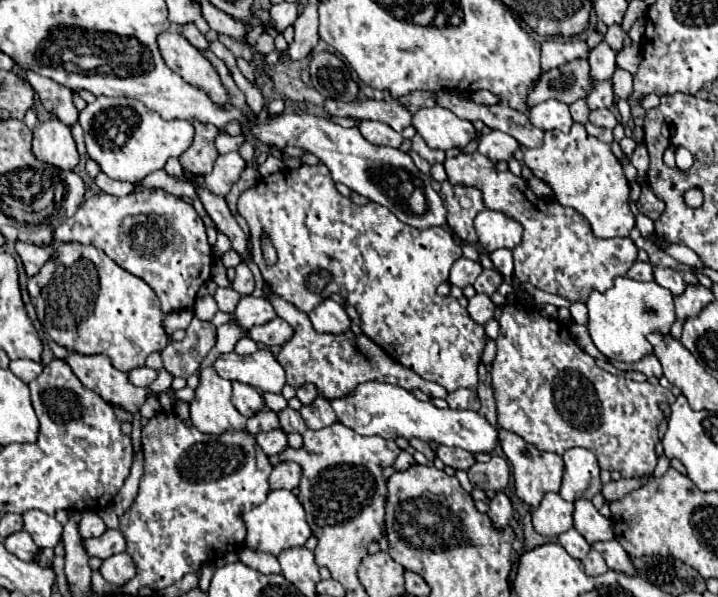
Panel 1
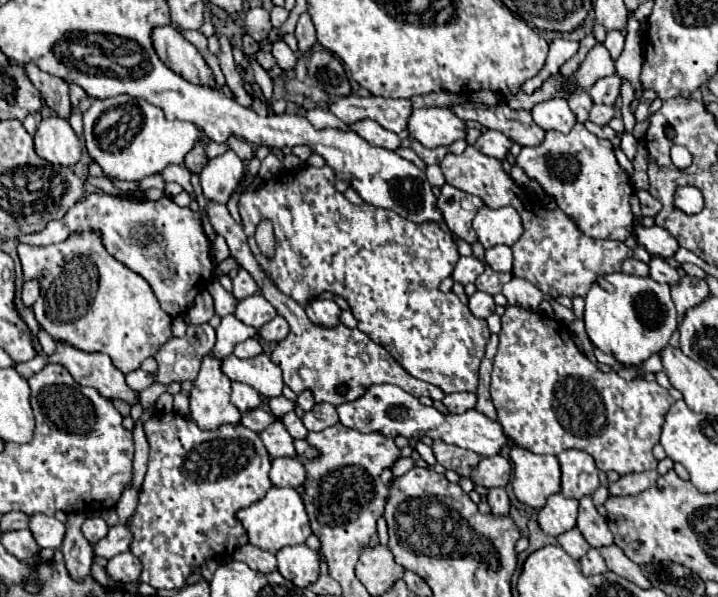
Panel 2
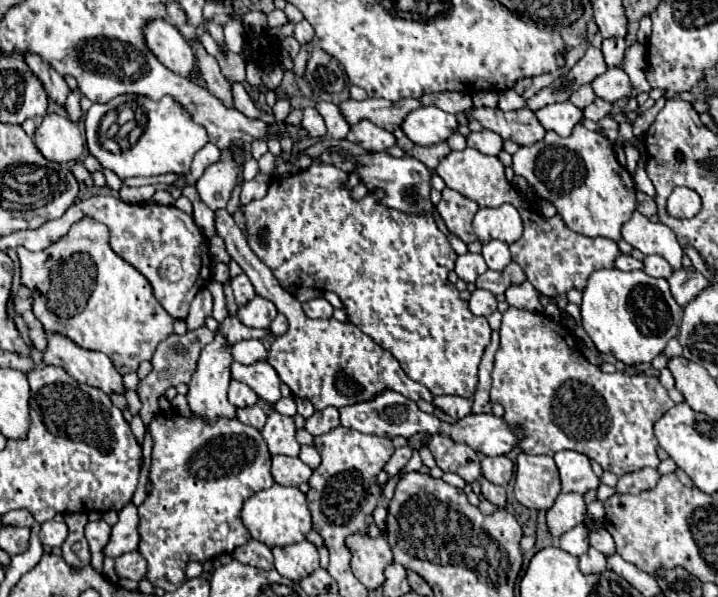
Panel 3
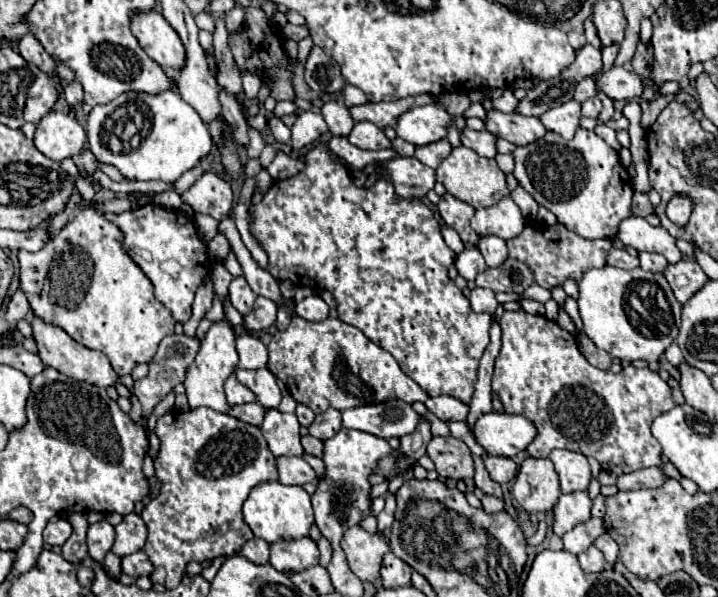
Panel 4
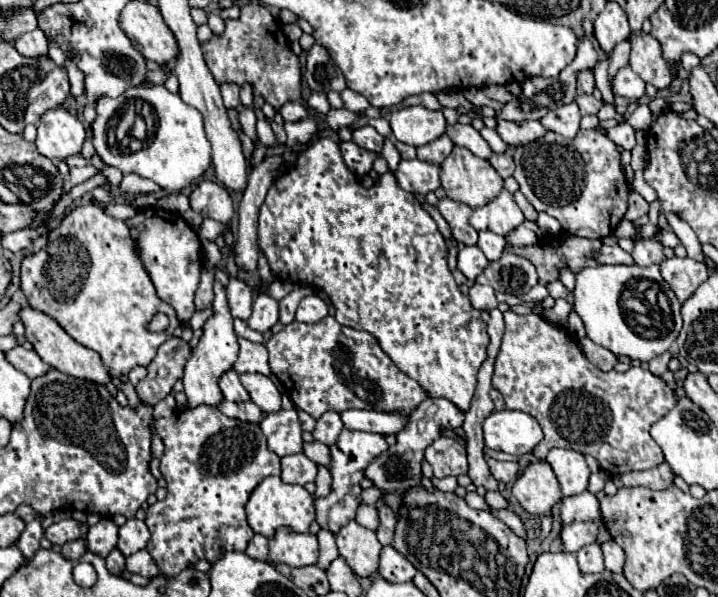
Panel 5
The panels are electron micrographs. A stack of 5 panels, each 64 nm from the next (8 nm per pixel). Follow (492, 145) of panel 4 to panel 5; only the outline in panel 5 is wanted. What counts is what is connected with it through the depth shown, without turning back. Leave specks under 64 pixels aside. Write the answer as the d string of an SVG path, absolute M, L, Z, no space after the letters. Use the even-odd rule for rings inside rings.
M456 122L454 126L448 126L446 134L448 134L448 138L450 138L454 144L468 148L468 150L470 150L472 154L476 154L478 158L488 158L488 156L494 154L492 148L488 146L488 142L486 142L486 140L480 136L480 132L474 130L470 124L462 126L462 124Z

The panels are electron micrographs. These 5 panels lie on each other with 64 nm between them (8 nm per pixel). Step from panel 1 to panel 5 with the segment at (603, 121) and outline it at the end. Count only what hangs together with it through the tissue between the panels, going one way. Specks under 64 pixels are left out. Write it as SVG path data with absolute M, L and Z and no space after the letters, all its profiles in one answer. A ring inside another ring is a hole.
M586 94L576 96L576 102L578 102L582 114L596 114L600 110L600 106L602 106L594 96L586 96Z

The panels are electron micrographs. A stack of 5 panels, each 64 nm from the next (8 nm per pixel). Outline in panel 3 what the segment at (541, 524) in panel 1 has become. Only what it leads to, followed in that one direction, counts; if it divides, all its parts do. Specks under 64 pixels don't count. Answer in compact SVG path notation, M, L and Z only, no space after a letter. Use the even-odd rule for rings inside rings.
M558 494L558 498L554 500L552 508L546 510L546 526L548 526L548 532L552 536L562 536L564 532L572 530L576 524L582 522L582 514L586 512L586 504L584 504L584 498L580 494Z

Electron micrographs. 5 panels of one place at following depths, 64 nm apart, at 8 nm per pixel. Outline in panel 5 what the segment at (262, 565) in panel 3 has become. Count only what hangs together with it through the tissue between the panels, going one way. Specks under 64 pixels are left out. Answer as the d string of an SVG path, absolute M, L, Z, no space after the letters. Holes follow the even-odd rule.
M256 534L250 542L248 542L248 548L246 548L246 554L252 556L254 560L268 560L268 540L260 534Z

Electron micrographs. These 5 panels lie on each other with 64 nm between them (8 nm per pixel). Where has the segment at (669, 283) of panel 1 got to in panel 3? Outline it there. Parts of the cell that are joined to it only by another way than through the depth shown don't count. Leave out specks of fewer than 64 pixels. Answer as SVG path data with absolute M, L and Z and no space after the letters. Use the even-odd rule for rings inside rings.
M646 256L644 260L644 272L648 272L648 276L656 276L656 278L668 278L672 276L672 266L662 258L662 256Z

